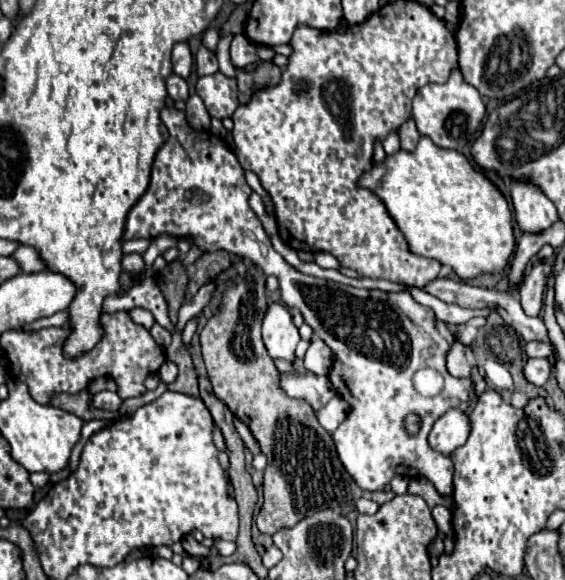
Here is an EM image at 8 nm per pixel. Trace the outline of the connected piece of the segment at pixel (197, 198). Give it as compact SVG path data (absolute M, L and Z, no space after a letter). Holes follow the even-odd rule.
M164 107L160 117L168 127L168 141L154 157L148 191L128 213L124 239L150 239L158 235L194 237L202 251L224 249L252 261L264 275L274 275L280 283L284 305L298 307L304 321L334 351L330 381L350 403L350 413L332 437L340 461L352 479L362 489L382 491L394 475L422 475L434 483L440 495L452 495L452 461L450 457L434 453L426 437L436 419L448 409L462 407L464 401L468 401L472 381L448 375L444 367L448 341L434 329L434 313L424 307L414 307L414 311L404 309L402 305L408 301L406 291L382 293L356 289L304 275L288 265L272 247L270 237L248 205L252 189L244 179L244 169L238 159L236 163L228 163L226 173L224 161L228 155L234 155L234 151L226 147L224 139L208 131L194 131L186 123L184 113L174 107ZM412 317L426 319L426 327L418 327ZM424 367L432 367L444 377L444 389L436 397L422 397L412 385L414 373ZM410 413L418 413L422 419L418 433L406 431L406 417Z

